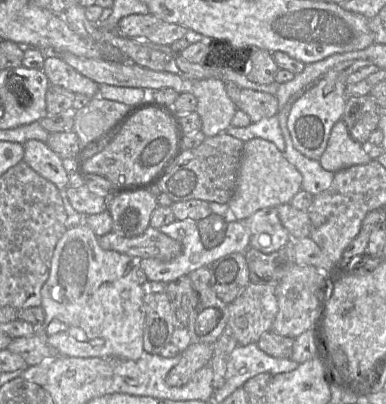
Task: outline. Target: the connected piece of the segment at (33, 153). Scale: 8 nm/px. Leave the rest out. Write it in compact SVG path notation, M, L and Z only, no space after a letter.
M28 140L23 144L23 161L46 180L52 182L59 190L66 190L68 174L62 160L49 146L40 140Z

